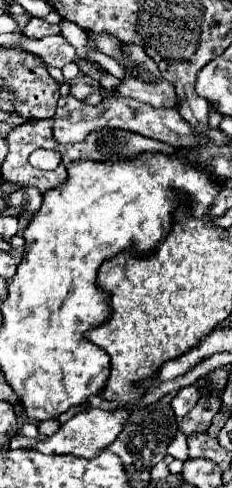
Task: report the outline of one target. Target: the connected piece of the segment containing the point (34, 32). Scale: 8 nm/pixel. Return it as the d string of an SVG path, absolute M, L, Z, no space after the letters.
M31 18L29 24L25 26L23 34L31 40L39 40L39 38L45 38L45 36L51 36L51 34L61 34L61 26L59 24L47 24L43 18Z

